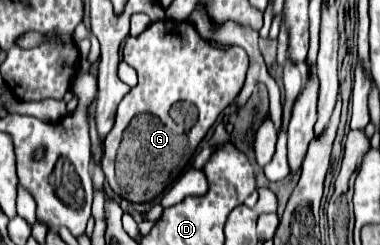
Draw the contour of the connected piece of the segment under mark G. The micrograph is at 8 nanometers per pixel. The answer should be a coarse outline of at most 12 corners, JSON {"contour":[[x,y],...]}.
{"contour":[[188,20],[152,22],[122,58],[102,170],[148,202],[184,172],[250,60]]}

